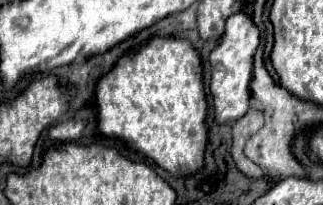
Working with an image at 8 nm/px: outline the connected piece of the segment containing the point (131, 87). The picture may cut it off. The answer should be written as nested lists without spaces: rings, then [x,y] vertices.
[[[153,37],[149,43],[127,51],[115,67],[103,75],[95,93],[99,131],[123,139],[131,149],[153,159],[173,177],[197,173],[205,161],[207,101],[203,91],[203,67],[189,41]]]

